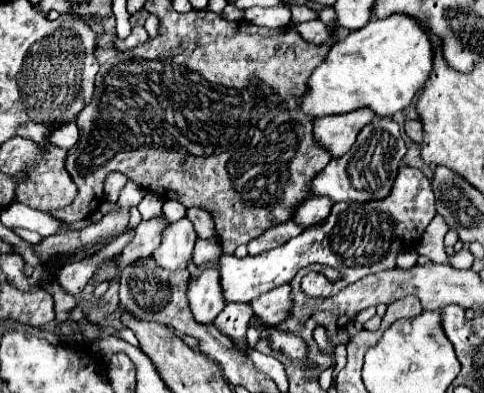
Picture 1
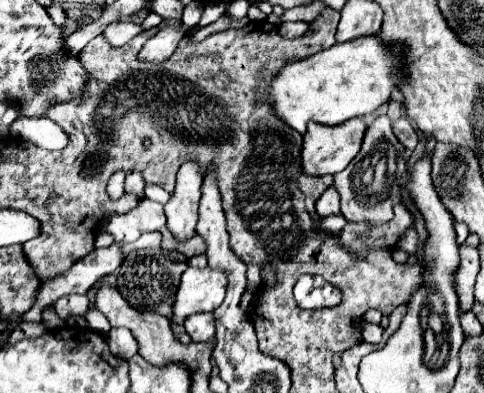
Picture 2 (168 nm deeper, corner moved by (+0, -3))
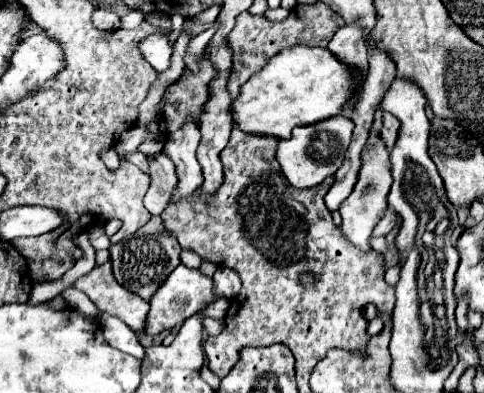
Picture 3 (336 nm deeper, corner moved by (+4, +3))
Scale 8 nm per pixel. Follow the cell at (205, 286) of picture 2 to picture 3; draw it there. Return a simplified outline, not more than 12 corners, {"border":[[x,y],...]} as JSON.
{"border":[[180,264],[150,298],[154,336],[208,308],[214,280]]}

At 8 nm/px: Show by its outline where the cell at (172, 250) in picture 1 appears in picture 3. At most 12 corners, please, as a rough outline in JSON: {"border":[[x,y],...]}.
{"border":[[188,120],[168,136],[164,152],[174,162],[178,184],[170,202],[200,188],[196,160],[200,130]]}

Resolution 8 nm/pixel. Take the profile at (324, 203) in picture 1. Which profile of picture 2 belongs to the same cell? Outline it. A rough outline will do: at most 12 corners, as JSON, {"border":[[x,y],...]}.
{"border":[[330,186],[316,202],[318,214],[340,214],[340,196]]}

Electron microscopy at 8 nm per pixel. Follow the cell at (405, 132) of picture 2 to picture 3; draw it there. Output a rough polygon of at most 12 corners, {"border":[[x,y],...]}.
{"border":[[386,112],[382,138],[388,150],[398,140],[400,120]]}

